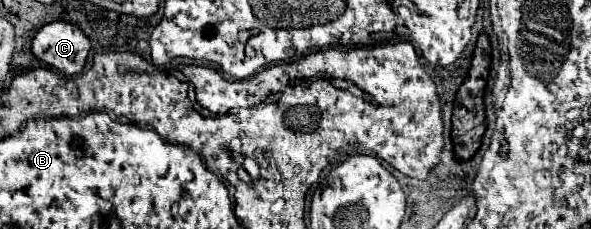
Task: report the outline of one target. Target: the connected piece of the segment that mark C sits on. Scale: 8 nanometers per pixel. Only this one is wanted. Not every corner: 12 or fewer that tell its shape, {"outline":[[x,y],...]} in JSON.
{"outline":[[50,22],[32,52],[70,76],[84,68],[90,40],[76,24]]}

